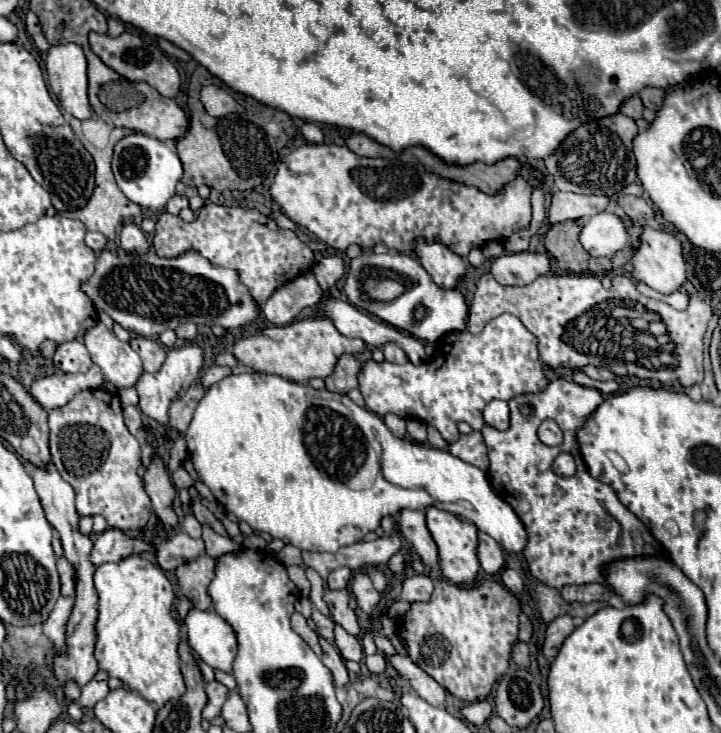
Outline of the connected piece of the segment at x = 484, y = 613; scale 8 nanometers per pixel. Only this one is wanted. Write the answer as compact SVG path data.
M441 579L435 583L435 591L427 603L413 603L411 609L403 615L399 637L405 641L407 653L417 667L431 675L451 695L459 697L465 703L473 703L485 699L509 669L511 647L517 641L519 631L519 615L519 599L495 579L483 579L473 587L459 587Z

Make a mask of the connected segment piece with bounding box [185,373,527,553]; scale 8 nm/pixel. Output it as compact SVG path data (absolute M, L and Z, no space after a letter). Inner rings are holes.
M269 373L227 375L205 391L185 439L195 471L229 513L249 523L255 531L267 531L271 537L291 543L301 551L333 553L339 547L361 541L369 531L375 531L385 515L397 515L405 507L425 509L429 505L469 519L511 553L521 553L527 543L527 531L521 519L511 505L493 493L487 475L481 469L461 461L449 451L395 437L379 415L359 407L347 395L313 389ZM369 449L379 453L383 475L375 479L371 489L355 489L353 479L365 465Z

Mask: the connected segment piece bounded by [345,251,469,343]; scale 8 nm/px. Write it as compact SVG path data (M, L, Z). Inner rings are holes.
M389 251L385 255L363 253L361 257L355 257L349 261L349 269L347 269L347 277L345 277L345 293L355 307L367 309L369 313L377 315L385 323L389 323L397 329L409 331L417 339L423 339L427 343L435 343L443 335L447 335L451 331L463 331L467 327L469 307L465 303L465 295L461 289L463 281L465 279L461 279L459 285L453 289L443 289L443 287L433 283L431 275L409 253L399 253L399 251ZM363 271L373 271L381 277L389 277L389 279L399 281L405 287L405 293L401 297L389 301L389 303L381 303L375 299L363 299L363 289L361 289L361 273Z

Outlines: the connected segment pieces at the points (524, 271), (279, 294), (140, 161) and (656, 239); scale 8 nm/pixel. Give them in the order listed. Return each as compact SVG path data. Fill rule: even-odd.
M505 253L491 265L491 275L501 285L529 285L537 277L551 271L551 257L547 253Z
M305 271L293 281L279 287L261 309L263 309L263 315L273 325L287 325L297 317L301 309L319 305L323 297L325 297L325 291L319 287L315 273Z
M131 133L125 135L121 141L117 141L111 167L117 185L127 195L127 199L147 209L163 209L165 203L173 197L175 185L183 175L179 155L171 151L163 141L143 133Z
M643 225L641 241L633 249L631 265L633 265L631 277L635 281L647 283L651 289L655 289L659 293L673 293L685 281L685 261L683 261L683 255L681 255L681 243L671 233L657 231L657 229L649 227L649 225Z

